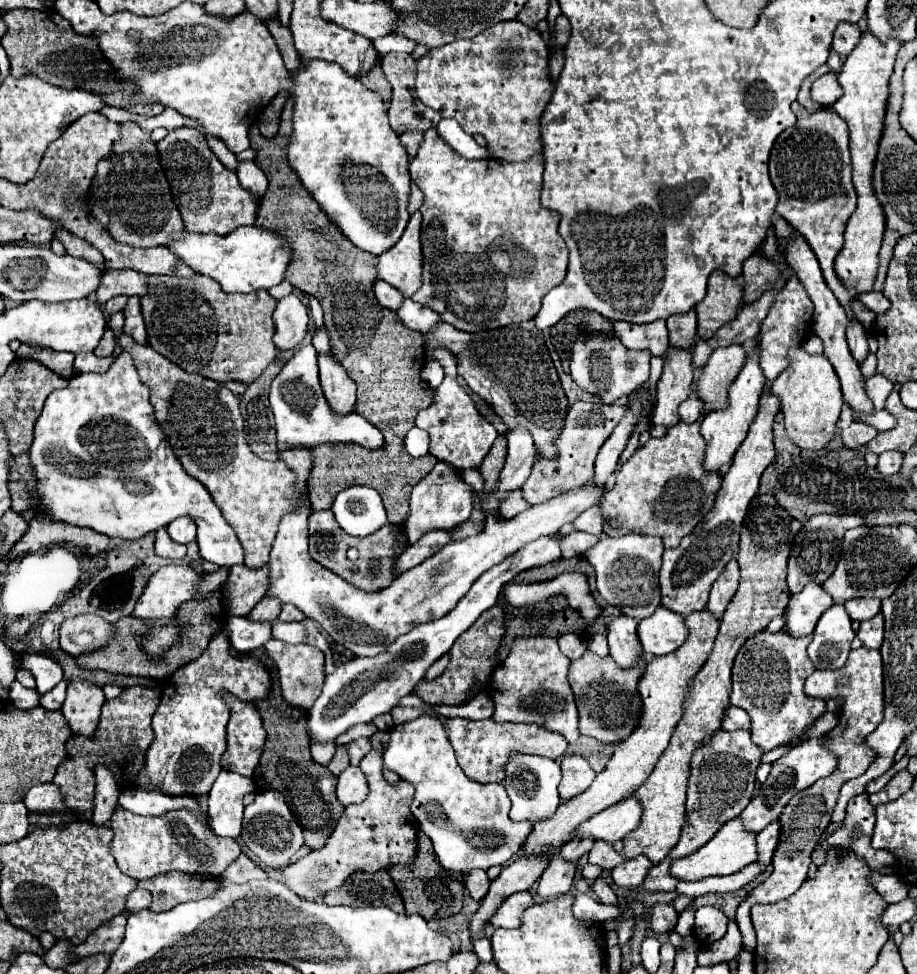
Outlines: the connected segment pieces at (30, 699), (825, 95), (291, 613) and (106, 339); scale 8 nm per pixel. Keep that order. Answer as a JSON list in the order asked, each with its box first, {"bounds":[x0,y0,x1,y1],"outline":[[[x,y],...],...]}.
[{"bounds":[11,682,39,708],"outline":[[[13,682],[11,684],[11,702],[17,708],[33,708],[39,704],[39,694],[31,692],[29,688],[21,686],[19,682]]]},{"bounds":[811,72,843,106],"outline":[[[829,72],[821,78],[817,78],[811,86],[811,98],[817,100],[821,106],[831,106],[843,96],[843,90],[837,82],[837,74]]]},{"bounds":[281,604,305,622],"outline":[[[283,604],[283,610],[281,610],[281,622],[301,622],[305,618],[305,614],[293,606],[293,604]]]},{"bounds":[94,328,115,357],"outline":[[[107,328],[105,334],[103,334],[103,337],[95,348],[94,354],[99,357],[107,357],[113,354],[113,350],[115,350],[115,336],[113,336],[113,332]]]}]

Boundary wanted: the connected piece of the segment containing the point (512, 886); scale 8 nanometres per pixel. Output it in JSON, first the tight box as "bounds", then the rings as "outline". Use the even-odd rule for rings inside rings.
{"bounds":[469,856,549,938],"outline":[[[531,856],[531,858],[515,860],[507,868],[503,868],[503,872],[491,882],[489,894],[481,900],[481,908],[473,914],[469,922],[471,938],[485,934],[485,926],[491,922],[493,914],[503,904],[503,900],[509,898],[511,894],[529,890],[533,882],[537,882],[539,876],[543,874],[545,864],[549,864],[549,860]]]}

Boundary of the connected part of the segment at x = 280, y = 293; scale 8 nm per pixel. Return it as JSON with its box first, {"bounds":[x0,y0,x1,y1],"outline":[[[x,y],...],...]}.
{"bounds":[269,280,293,300],"outline":[[[283,280],[281,284],[277,284],[277,286],[269,288],[269,294],[271,294],[275,300],[281,300],[281,298],[289,296],[289,294],[291,294],[291,290],[293,290],[293,286],[291,286],[287,280]]]}

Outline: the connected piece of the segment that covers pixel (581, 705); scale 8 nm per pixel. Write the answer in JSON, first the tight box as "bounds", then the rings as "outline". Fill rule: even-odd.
{"bounds":[569,652,647,742],"outline":[[[585,652],[579,660],[571,662],[569,668],[569,684],[575,694],[577,710],[579,710],[579,730],[585,736],[593,736],[599,742],[621,742],[625,740],[639,722],[641,698],[637,692],[637,682],[647,666],[647,658],[639,660],[637,668],[623,670],[619,668],[613,658],[599,658],[593,652]],[[597,684],[597,686],[593,686]]]}

